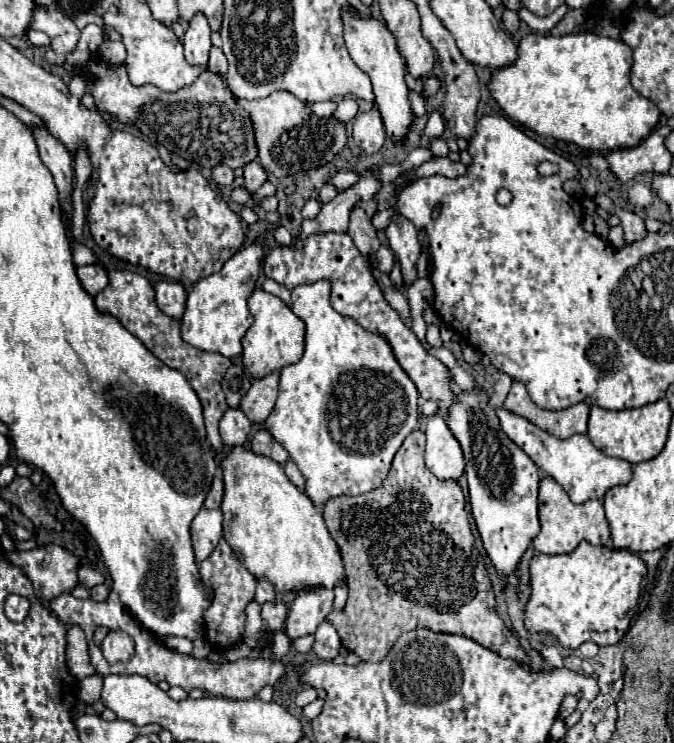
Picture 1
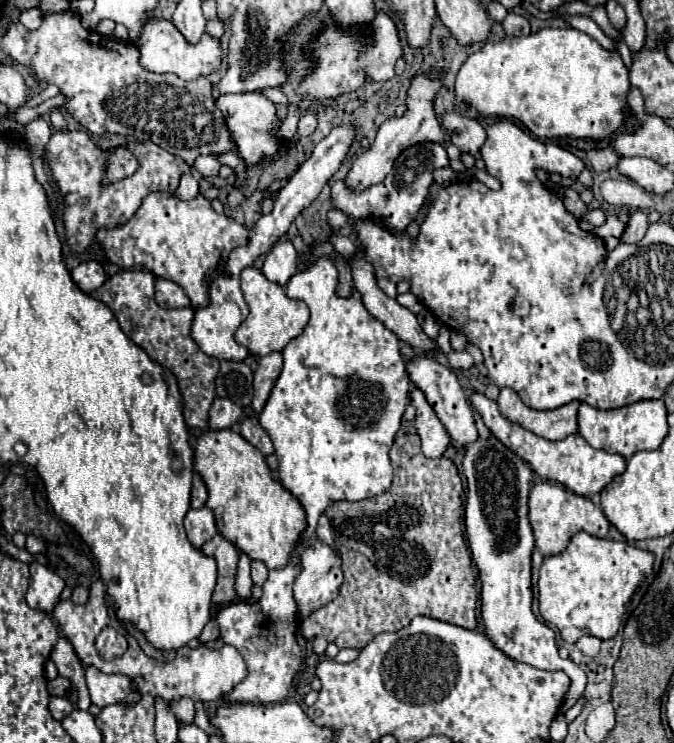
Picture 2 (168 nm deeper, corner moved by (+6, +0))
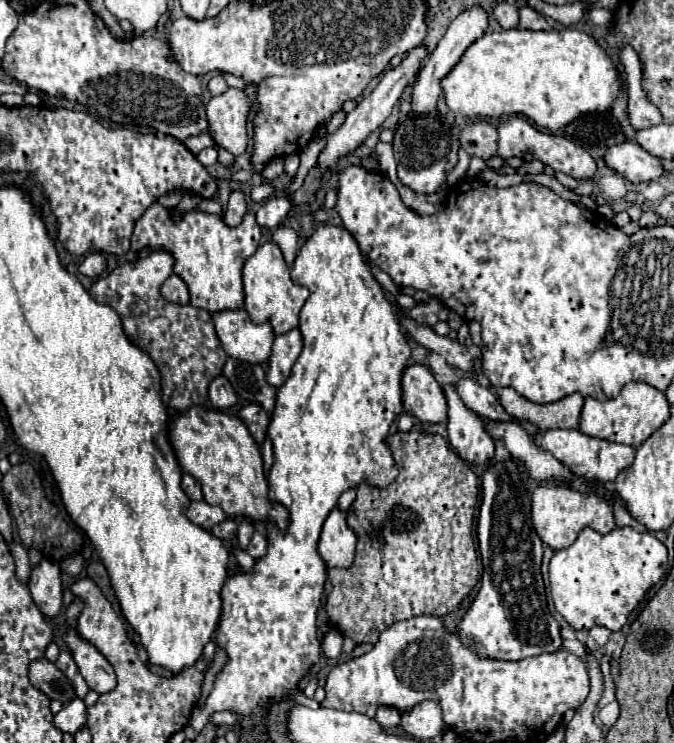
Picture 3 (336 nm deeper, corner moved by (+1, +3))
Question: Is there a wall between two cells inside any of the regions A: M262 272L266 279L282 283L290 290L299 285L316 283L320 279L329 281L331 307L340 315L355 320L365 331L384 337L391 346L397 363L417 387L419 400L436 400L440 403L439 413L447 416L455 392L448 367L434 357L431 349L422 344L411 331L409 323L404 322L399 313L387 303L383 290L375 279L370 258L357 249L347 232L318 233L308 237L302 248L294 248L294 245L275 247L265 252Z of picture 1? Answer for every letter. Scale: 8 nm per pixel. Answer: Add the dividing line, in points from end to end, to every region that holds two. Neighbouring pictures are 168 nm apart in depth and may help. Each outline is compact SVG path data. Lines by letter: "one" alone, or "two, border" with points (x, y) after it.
A: one

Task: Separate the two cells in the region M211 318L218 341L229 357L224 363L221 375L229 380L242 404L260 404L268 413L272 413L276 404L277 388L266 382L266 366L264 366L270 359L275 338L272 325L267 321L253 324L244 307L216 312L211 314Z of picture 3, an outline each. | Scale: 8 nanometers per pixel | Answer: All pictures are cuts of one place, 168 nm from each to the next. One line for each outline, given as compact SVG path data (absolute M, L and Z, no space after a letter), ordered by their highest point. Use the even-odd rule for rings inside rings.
M244 307L211 314L215 333L228 357L266 364L275 338L269 322L253 324Z
M229 357L221 375L229 380L242 404L260 404L268 413L272 413L277 388L266 382L265 369L264 364L252 364Z

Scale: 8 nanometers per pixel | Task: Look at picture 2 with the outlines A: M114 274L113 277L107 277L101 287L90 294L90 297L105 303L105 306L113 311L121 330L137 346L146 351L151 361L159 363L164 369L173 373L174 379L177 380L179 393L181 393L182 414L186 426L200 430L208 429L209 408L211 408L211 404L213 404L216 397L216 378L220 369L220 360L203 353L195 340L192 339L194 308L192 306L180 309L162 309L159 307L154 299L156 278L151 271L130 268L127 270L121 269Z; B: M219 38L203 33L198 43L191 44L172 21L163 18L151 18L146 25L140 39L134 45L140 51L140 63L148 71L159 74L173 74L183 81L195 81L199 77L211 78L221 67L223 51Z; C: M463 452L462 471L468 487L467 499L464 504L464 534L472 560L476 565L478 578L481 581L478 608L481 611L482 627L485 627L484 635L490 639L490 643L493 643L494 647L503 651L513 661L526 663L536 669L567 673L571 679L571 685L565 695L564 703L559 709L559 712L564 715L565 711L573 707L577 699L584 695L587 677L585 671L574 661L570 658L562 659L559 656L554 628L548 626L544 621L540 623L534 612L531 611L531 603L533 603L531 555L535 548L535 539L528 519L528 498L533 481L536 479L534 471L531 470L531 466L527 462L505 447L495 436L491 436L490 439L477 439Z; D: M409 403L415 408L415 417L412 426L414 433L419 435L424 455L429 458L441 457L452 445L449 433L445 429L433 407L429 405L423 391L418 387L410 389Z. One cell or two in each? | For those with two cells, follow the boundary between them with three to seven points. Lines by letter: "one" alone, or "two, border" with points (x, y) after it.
A: one
B: one
C: one
D: one

